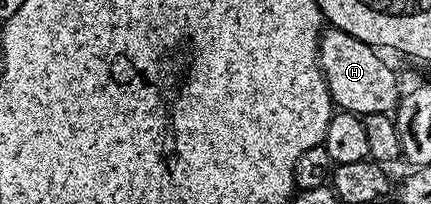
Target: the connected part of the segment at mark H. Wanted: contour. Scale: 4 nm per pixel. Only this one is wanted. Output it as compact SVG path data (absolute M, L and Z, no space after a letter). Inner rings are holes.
M334 27L324 28L319 38L319 66L331 92L336 110L358 113L368 117L374 113L394 114L399 103L399 77L387 66L387 61L376 46Z

